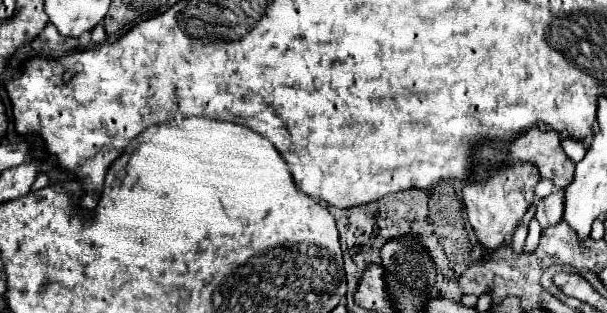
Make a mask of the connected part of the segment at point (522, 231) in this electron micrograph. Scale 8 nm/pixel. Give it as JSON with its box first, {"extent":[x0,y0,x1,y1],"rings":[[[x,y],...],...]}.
{"extent":[511,224,527,252],"rings":[[[519,224],[515,234],[513,234],[513,240],[511,240],[511,246],[513,246],[513,252],[521,252],[523,250],[523,244],[525,244],[525,238],[527,238],[527,224]]]}

